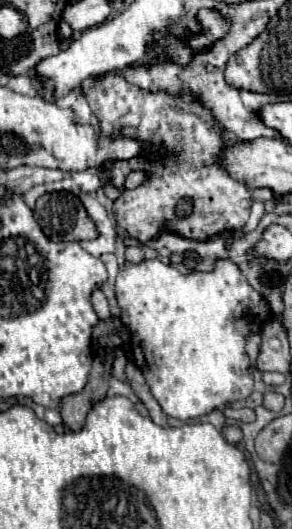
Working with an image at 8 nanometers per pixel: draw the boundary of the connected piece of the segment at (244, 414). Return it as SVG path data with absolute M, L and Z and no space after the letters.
M227 407L225 417L231 417L235 421L239 421L239 423L253 423L253 411L251 409L237 409L235 411L235 409Z

